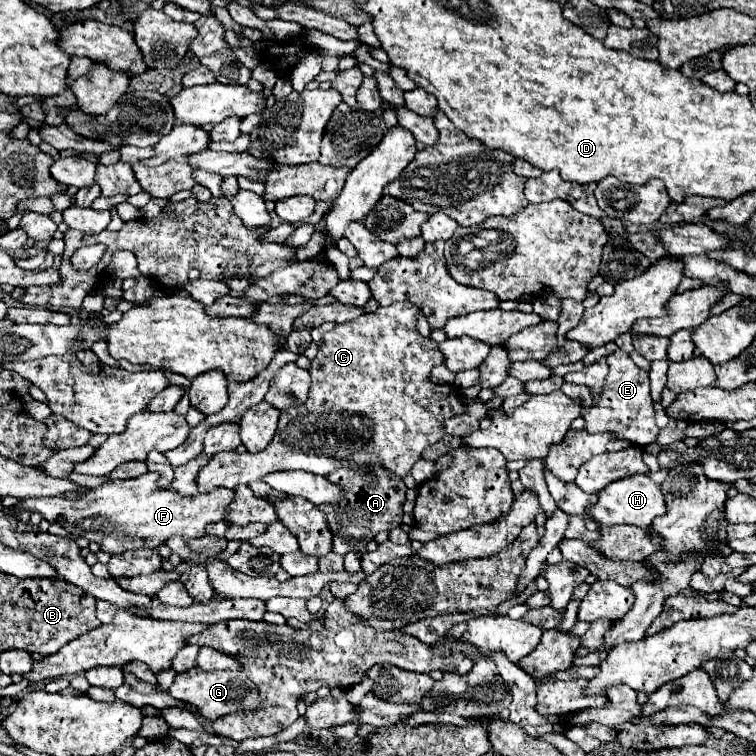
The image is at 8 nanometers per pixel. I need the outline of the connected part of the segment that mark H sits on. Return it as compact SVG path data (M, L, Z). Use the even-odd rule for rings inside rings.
M631 475L627 479L617 479L599 495L599 501L591 507L591 517L601 525L637 525L647 529L657 515L667 513L667 503L661 487L647 475Z

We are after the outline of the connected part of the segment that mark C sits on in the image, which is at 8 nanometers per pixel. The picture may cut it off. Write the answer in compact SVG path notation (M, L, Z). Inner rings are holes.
M399 301L399 303L393 303L389 307L379 307L375 313L365 313L363 317L355 319L355 321L347 321L347 323L341 323L337 325L335 329L331 329L325 337L323 337L323 343L315 355L315 359L311 361L311 367L309 367L309 373L311 373L311 391L309 391L309 399L299 405L299 407L291 407L287 411L281 411L281 417L279 417L279 431L275 435L275 439L271 441L271 447L259 451L259 453L243 453L239 455L237 451L223 451L223 453L215 453L211 457L211 463L207 467L203 467L203 471L199 471L199 491L211 491L215 487L237 487L237 485L249 485L253 481L261 481L265 475L273 473L273 471L289 471L289 469L301 469L301 471L309 471L309 473L315 473L315 475L329 475L337 469L349 469L349 467L365 467L365 465L381 465L389 471L393 471L395 475L399 477L405 477L409 475L413 463L421 457L421 453L441 441L445 437L445 421L455 417L455 415L463 415L465 413L465 401L459 393L455 391L449 391L449 385L437 385L431 381L431 369L435 365L439 365L443 361L443 353L439 351L439 345L429 339L429 337L423 337L419 331L417 331L417 319L421 315L421 309L411 303L411 301Z

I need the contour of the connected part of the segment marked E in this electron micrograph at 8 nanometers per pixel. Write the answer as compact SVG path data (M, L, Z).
M617 349L607 357L609 375L603 387L601 401L595 403L589 411L583 411L585 429L589 433L613 433L621 439L631 441L633 445L649 445L657 441L659 427L655 425L655 409L649 395L649 371L639 369L625 351Z

